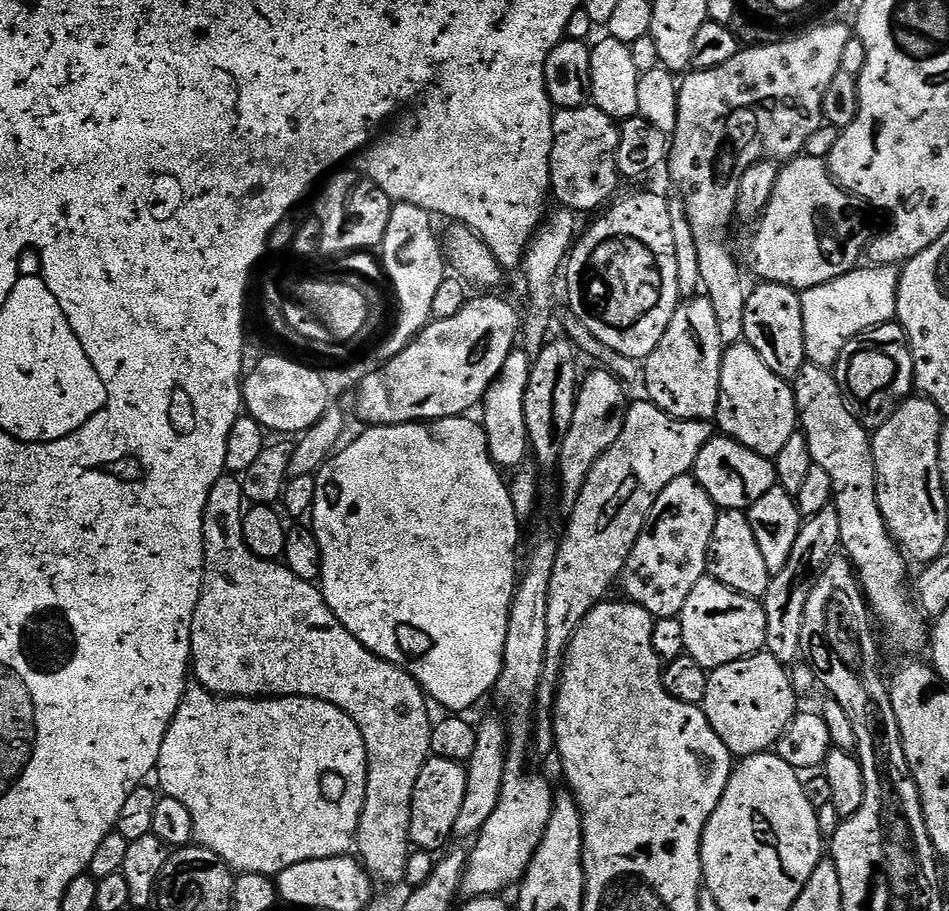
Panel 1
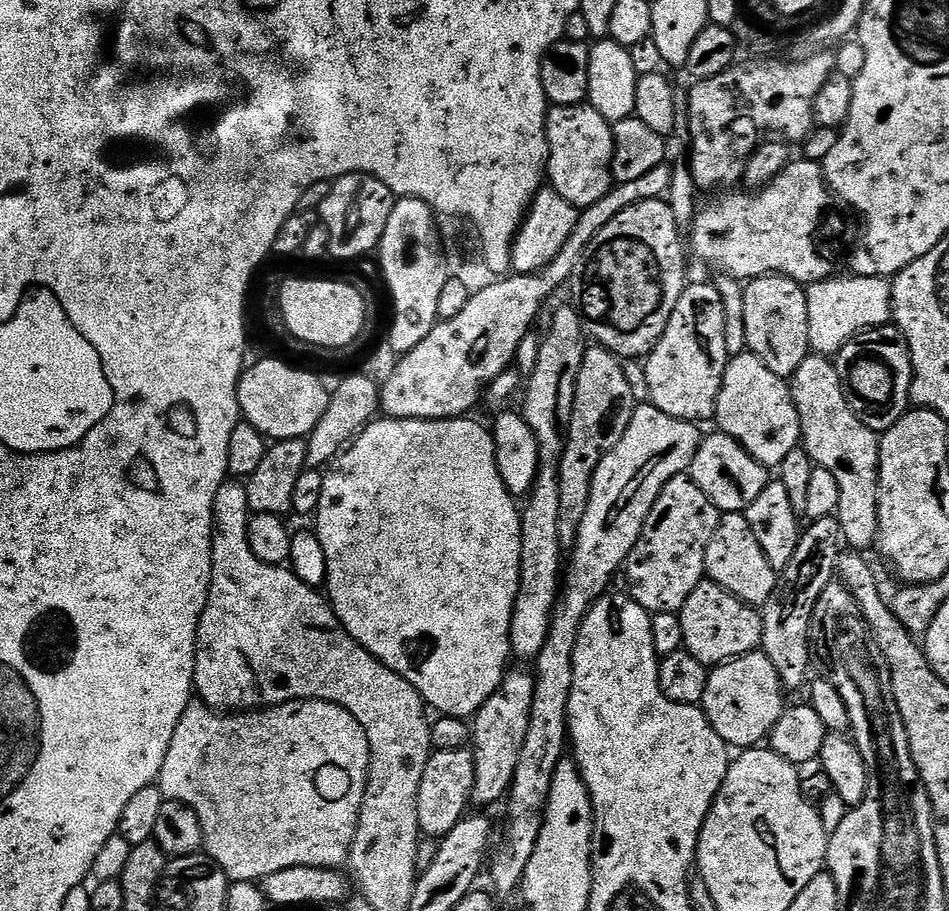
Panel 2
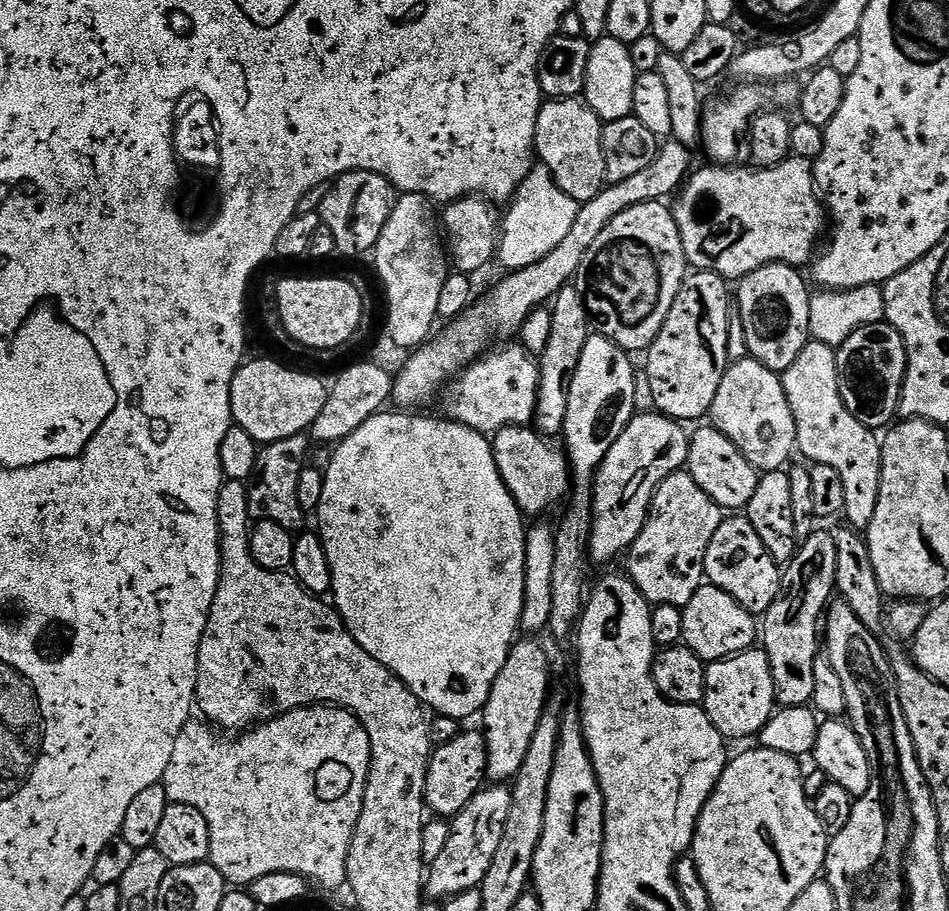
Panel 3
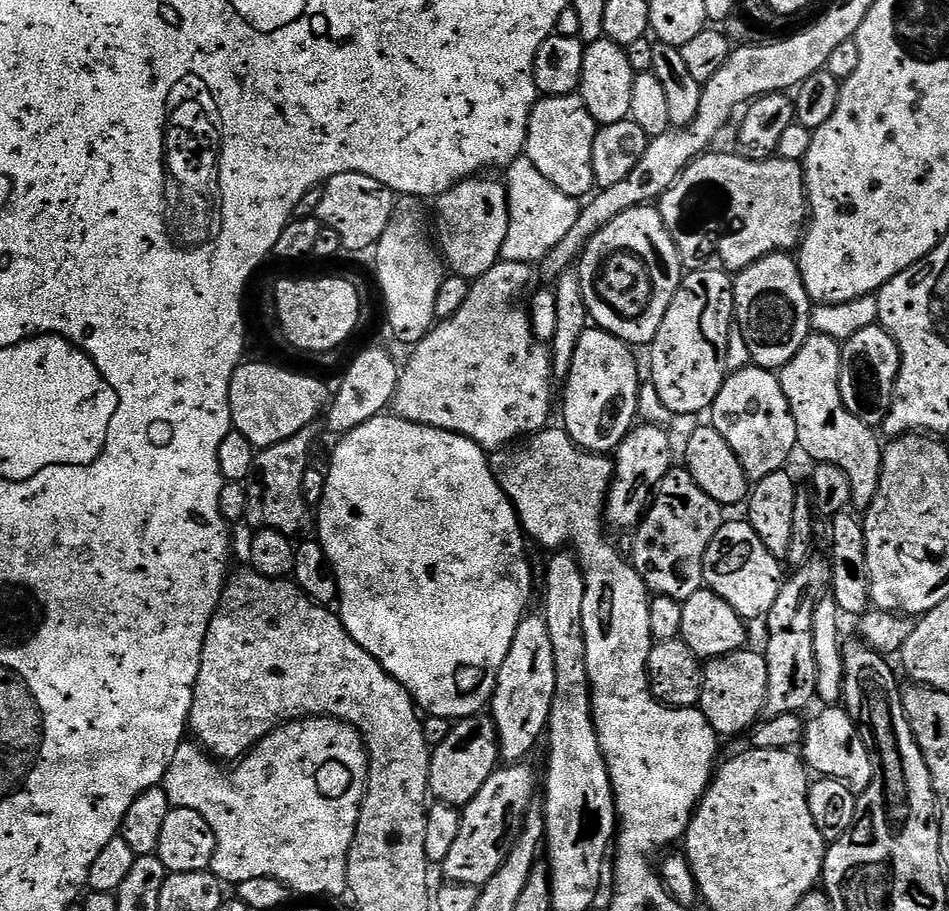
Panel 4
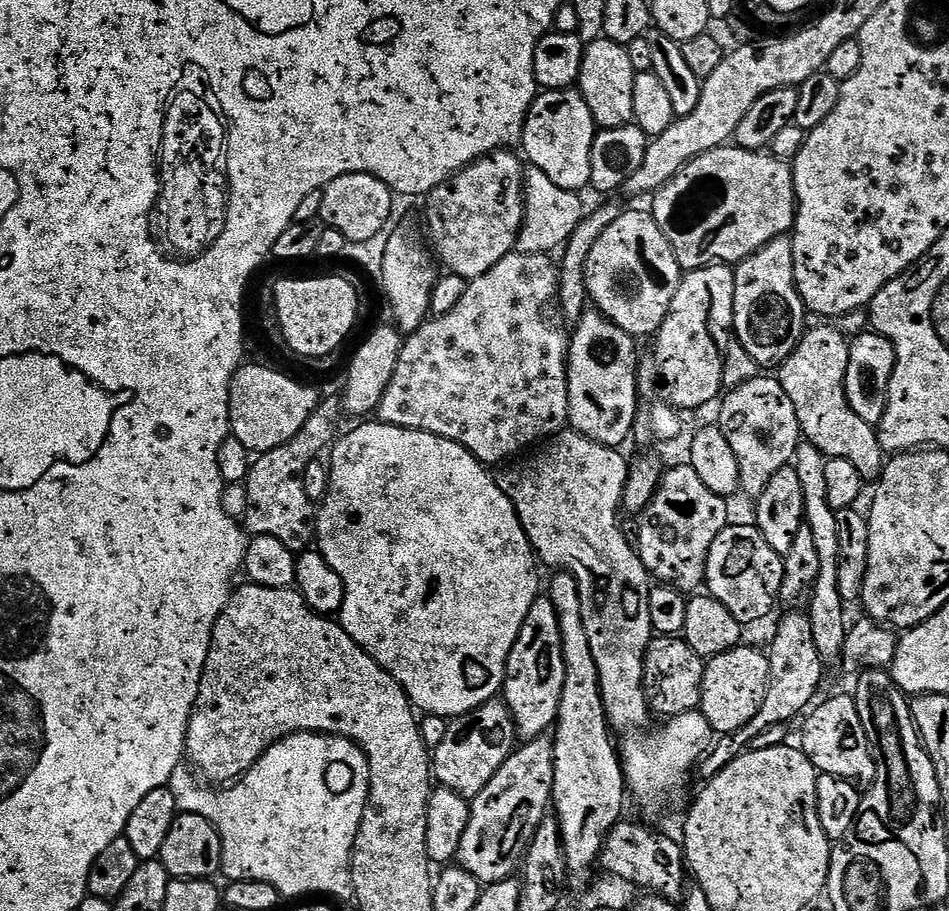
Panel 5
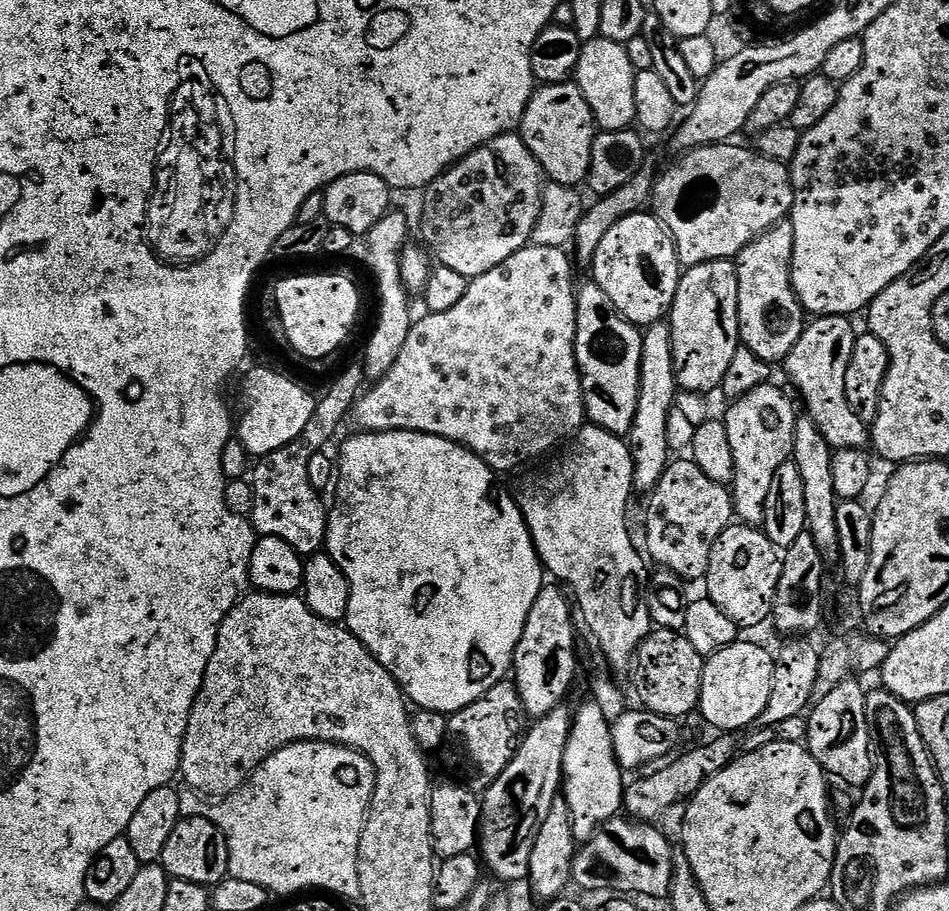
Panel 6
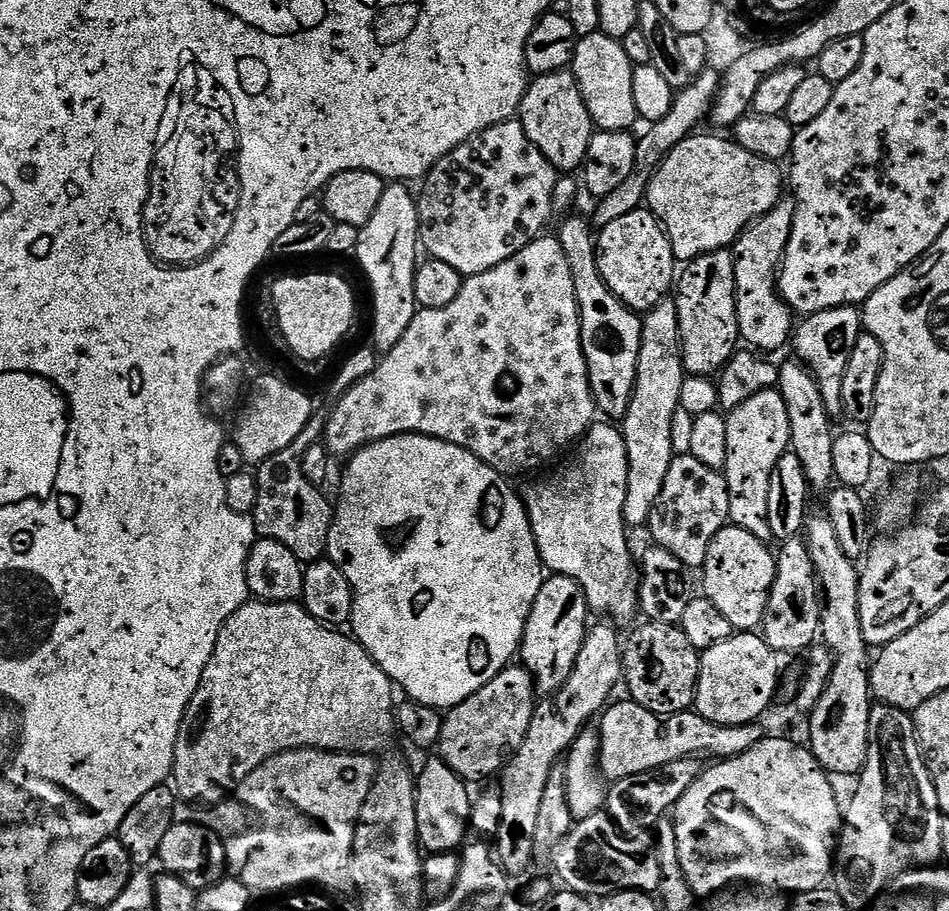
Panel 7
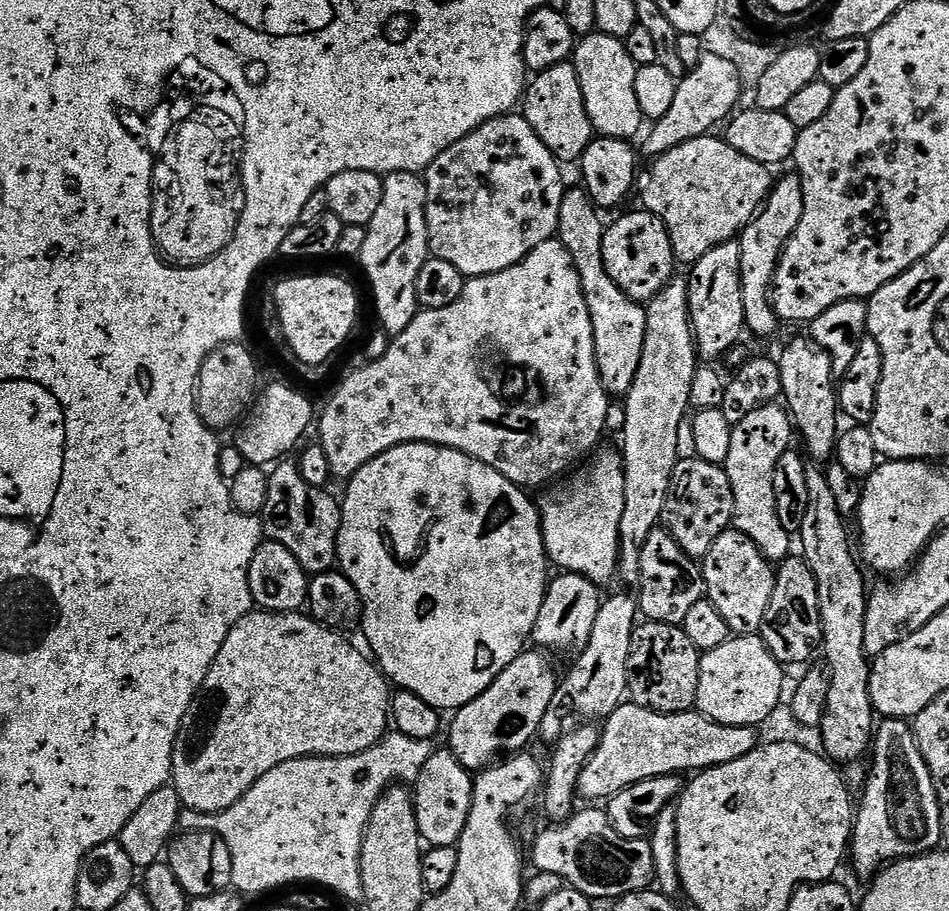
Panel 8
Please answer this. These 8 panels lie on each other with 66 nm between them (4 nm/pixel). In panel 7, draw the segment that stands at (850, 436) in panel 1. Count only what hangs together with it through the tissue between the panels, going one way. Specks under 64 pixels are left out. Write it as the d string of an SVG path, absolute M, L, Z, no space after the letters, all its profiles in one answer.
M859 307L831 308L814 312L803 317L794 332L795 355L801 364L811 372L818 382L829 413L836 414L843 409L842 382L846 374L846 366L850 362L850 354L854 354L854 346L862 335L862 312Z

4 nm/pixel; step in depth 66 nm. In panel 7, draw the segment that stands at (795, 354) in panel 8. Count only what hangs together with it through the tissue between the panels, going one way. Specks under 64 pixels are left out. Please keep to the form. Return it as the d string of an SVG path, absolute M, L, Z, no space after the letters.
M791 358L779 365L780 382L778 390L786 402L790 414L791 452L802 462L802 470L808 479L809 489L813 493L827 493L833 487L834 474L834 442L836 436L832 432L833 417L828 411L818 382L811 372L800 363L799 359Z

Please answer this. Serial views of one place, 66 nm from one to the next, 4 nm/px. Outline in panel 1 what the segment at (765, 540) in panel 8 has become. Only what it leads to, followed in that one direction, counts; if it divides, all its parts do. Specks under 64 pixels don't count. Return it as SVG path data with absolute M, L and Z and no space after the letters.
M746 342L727 345L722 358L722 378L720 379L720 405L716 411L715 423L720 424L719 431L723 435L737 440L742 446L754 450L758 454L775 458L786 446L786 442L798 430L796 414L796 394L793 385L782 379L762 358L758 358L758 350Z

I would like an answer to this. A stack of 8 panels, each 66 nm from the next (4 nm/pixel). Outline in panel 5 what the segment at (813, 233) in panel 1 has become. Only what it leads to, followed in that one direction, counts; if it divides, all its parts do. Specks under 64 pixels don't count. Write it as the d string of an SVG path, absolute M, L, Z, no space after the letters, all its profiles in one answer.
M735 146L710 150L689 162L665 188L655 193L653 200L656 201L650 207L650 214L666 234L684 270L711 264L735 266L771 240L787 237L796 223L796 187L791 163L767 151L751 152Z

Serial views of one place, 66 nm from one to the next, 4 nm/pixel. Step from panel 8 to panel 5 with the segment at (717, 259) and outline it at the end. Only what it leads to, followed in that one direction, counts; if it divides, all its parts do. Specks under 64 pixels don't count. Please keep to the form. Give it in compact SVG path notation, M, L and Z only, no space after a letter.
M711 264L705 268L685 271L674 294L674 302L670 302L670 310L662 322L660 331L654 337L656 352L660 355L660 372L664 375L665 386L668 387L667 399L677 409L700 408L721 395L724 388L724 367L728 357L728 347L734 342L732 323L735 277L735 271L726 264Z

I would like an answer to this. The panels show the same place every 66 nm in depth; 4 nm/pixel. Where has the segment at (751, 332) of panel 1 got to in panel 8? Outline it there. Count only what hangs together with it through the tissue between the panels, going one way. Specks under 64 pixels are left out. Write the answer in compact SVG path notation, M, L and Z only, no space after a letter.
M791 175L784 176L781 180L779 177L773 183L764 207L738 237L744 326L749 333L753 332L756 336L772 336L776 327L781 327L782 324L776 314L776 307L772 304L772 280L776 276L776 264L784 253L784 247L798 230L798 222L802 222L804 209L804 185L800 183L799 175Z

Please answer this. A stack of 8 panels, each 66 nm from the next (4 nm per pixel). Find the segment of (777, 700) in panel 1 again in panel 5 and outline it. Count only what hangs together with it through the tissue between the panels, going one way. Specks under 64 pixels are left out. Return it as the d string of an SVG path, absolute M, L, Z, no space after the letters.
M737 646L728 652L711 657L704 665L702 698L699 711L710 722L713 733L733 733L738 731L758 710L768 689L768 657L756 648Z

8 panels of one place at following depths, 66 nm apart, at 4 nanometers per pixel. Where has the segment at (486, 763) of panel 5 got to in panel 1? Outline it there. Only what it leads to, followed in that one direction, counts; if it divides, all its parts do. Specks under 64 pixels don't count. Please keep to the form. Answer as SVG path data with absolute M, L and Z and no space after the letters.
M432 756L424 763L422 774L418 774L418 782L414 786L414 798L410 810L408 838L413 849L436 854L445 847L443 844L448 839L453 839L454 822L458 822L458 810L462 810L462 798L466 798L467 781L468 770L461 761Z

